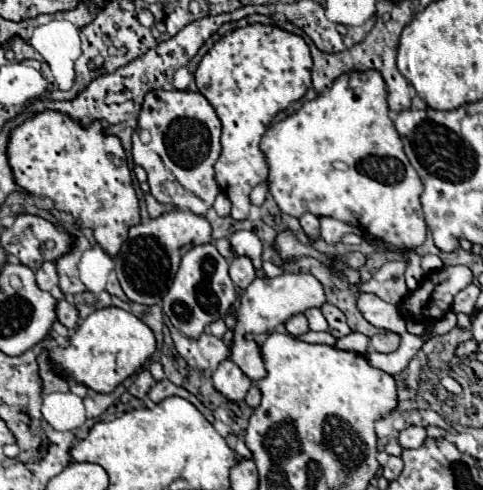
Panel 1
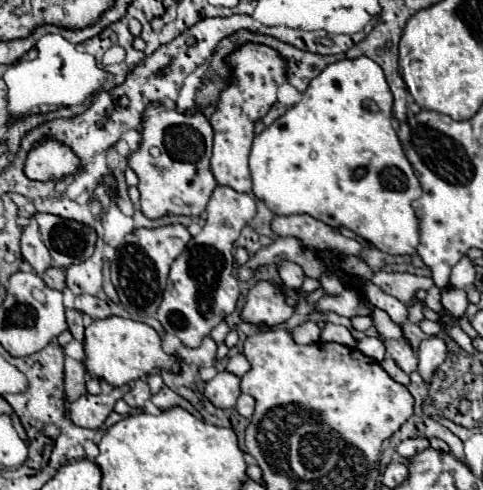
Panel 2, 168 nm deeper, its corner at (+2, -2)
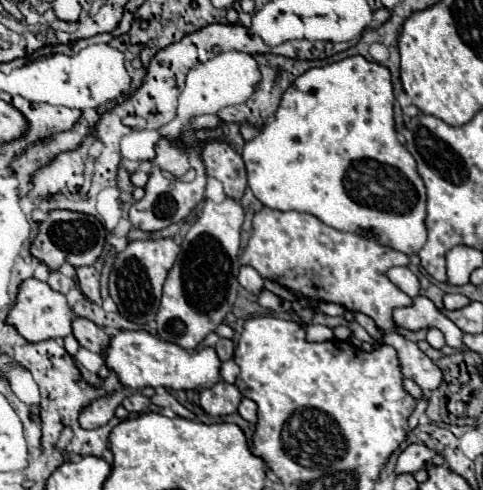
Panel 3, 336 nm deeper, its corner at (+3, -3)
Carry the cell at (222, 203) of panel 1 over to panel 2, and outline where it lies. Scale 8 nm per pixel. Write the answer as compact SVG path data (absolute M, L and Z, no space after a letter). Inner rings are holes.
M217 185L209 205L207 223L199 235L195 235L187 249L173 261L163 301L157 309L157 319L167 333L177 335L183 345L199 347L201 339L211 333L215 325L231 315L239 301L239 281L233 267L233 243L241 229L255 217L255 201L247 193L237 193L231 187Z

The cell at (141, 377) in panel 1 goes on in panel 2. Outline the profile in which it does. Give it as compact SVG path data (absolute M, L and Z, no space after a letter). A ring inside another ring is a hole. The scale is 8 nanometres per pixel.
M145 379L133 381L130 391L124 396L124 401L133 408L143 408L145 401L151 398L149 385Z

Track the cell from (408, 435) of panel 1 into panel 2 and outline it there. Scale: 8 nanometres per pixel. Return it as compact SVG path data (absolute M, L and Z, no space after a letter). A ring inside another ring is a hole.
M405 439L405 441L399 443L397 453L407 459L407 457L413 457L415 453L427 449L427 447L429 447L429 441L427 439Z

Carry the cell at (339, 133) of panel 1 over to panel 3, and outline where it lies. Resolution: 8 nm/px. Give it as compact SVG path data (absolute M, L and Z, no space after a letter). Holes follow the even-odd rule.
M350 56L340 62L328 64L324 68L310 68L298 80L290 84L290 88L284 92L282 102L274 114L274 118L260 130L260 134L244 144L242 158L246 164L246 174L248 174L248 186L252 188L254 196L268 208L272 210L296 210L296 212L306 212L322 220L324 224L340 230L340 232L358 232L358 230L374 230L378 236L378 242L384 246L390 246L398 252L404 252L408 256L416 254L424 244L426 244L426 188L416 172L416 160L412 154L398 142L396 130L394 130L394 94L392 94L392 82L390 82L390 70L378 62L368 62L364 56Z

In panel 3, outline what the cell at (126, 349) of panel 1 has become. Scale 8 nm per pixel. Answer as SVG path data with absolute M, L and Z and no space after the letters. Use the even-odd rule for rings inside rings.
M134 330L134 332L120 332L112 336L110 346L106 350L106 366L114 370L122 382L122 386L128 388L170 388L170 390L196 390L196 388L212 388L216 382L220 382L220 360L216 360L214 348L202 348L196 352L188 352L180 348L178 344L160 342L156 336L152 336L146 330Z

